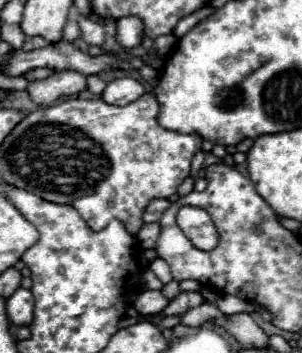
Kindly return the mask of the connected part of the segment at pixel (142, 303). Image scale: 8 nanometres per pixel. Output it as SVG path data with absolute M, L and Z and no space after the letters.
M142 291L136 301L134 301L134 307L140 315L156 315L156 313L162 313L164 307L168 305L170 301L164 297L162 291Z

